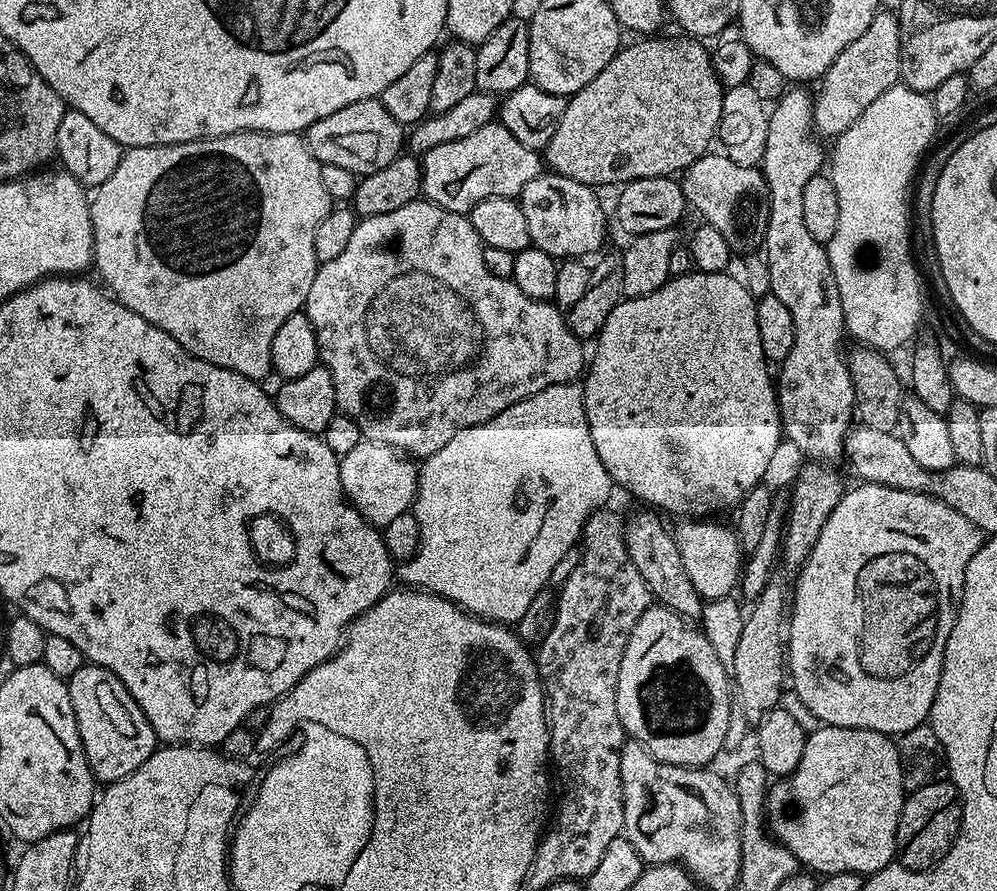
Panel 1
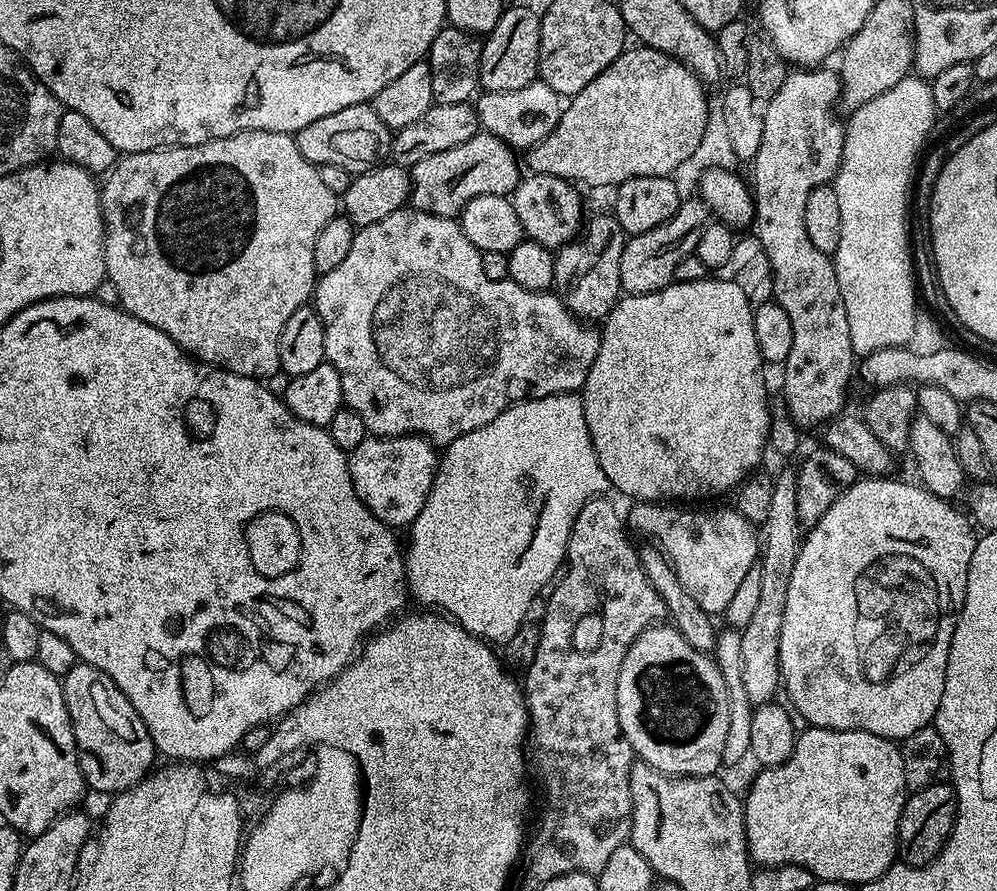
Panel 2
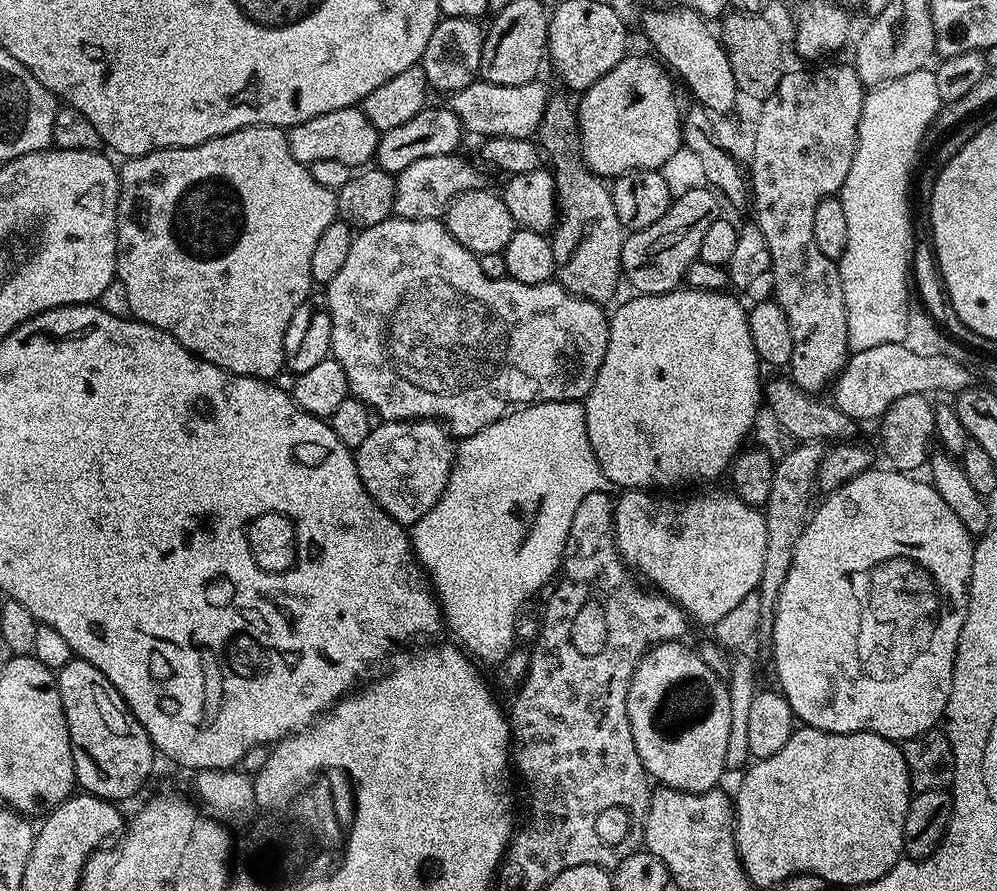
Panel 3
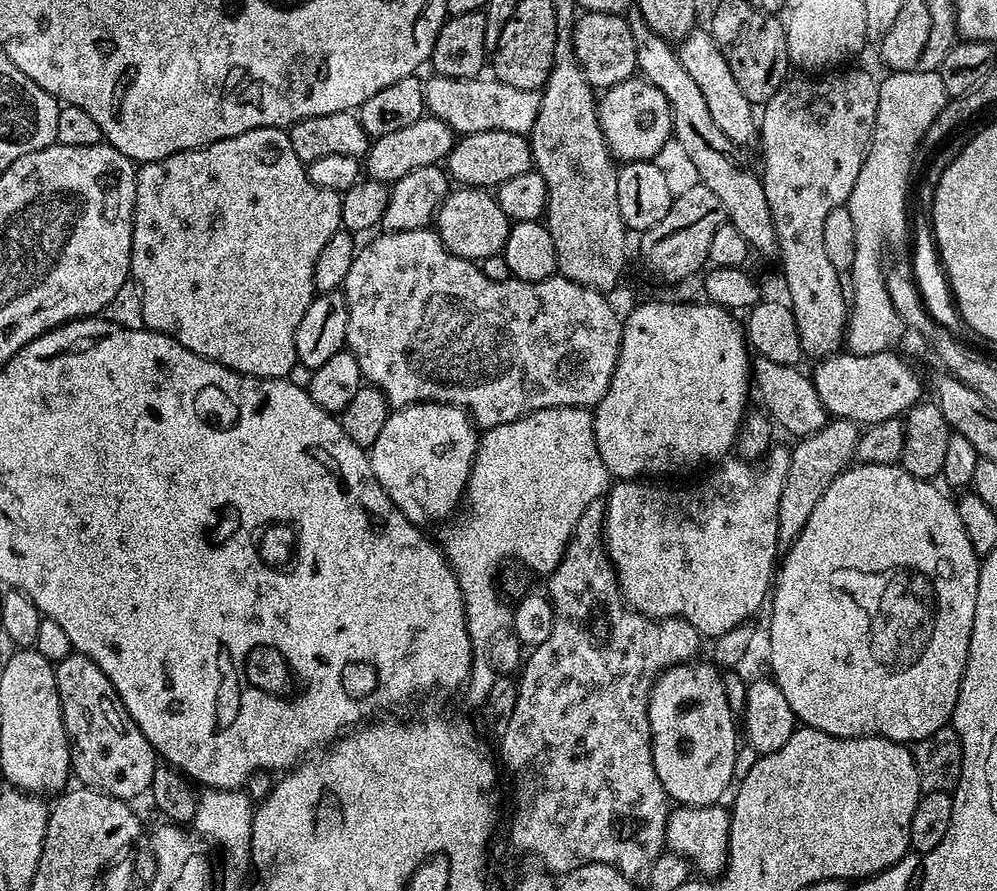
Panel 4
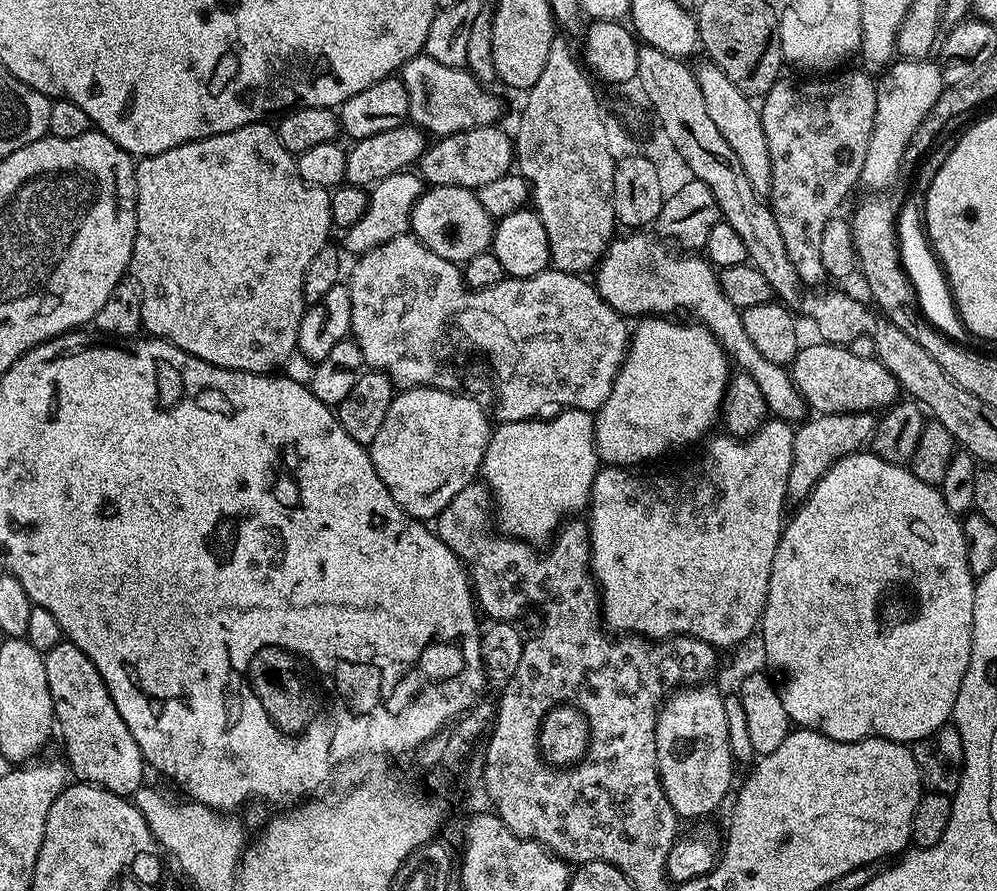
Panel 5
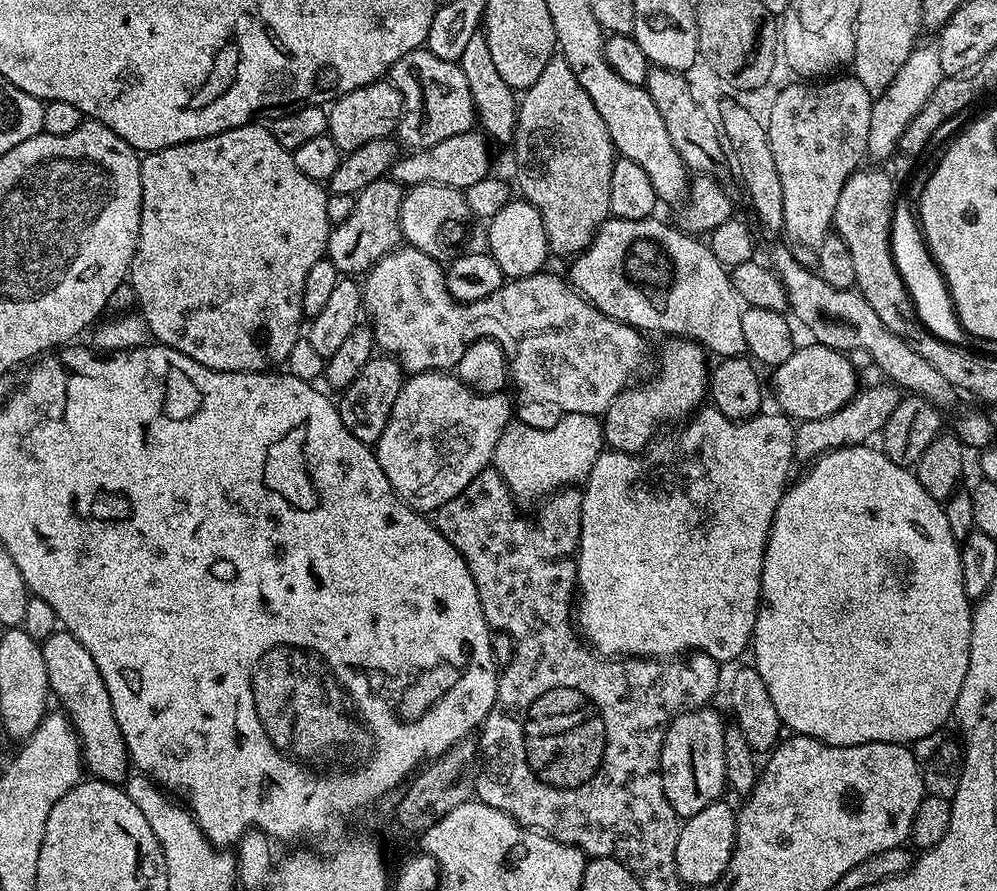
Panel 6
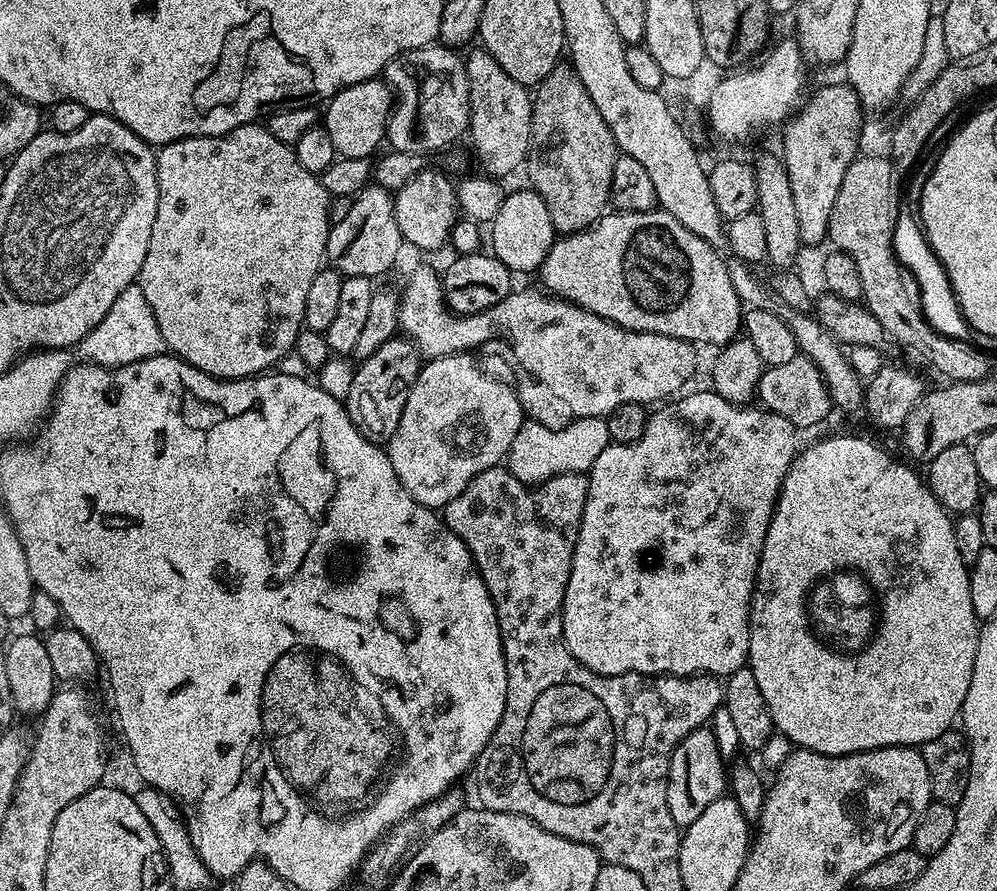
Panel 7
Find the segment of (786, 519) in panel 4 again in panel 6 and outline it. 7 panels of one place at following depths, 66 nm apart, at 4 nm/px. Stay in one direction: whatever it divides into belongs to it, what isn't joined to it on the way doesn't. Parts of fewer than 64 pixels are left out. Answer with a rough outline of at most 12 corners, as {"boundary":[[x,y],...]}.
{"boundary":[[891,382],[861,387],[826,418],[795,425],[795,459],[879,437],[901,402]]}

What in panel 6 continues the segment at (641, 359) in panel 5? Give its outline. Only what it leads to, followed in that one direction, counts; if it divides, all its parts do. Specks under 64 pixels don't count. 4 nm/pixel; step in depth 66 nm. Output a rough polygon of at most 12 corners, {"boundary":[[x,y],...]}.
{"boundary":[[696,341],[663,342],[656,377],[602,413],[613,452],[643,453],[705,403]]}

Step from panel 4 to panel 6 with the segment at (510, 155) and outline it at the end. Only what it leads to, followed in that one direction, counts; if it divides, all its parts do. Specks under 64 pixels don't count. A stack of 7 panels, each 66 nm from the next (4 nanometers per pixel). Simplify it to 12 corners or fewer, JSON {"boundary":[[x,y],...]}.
{"boundary":[[454,134],[401,155],[401,186],[463,190],[493,171],[488,137]]}

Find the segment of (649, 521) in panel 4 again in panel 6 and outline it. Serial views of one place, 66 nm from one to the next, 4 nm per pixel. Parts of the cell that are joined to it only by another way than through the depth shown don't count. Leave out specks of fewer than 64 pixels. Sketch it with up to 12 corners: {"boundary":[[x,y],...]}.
{"boundary":[[701,407],[582,485],[578,632],[734,662],[796,454]]}

